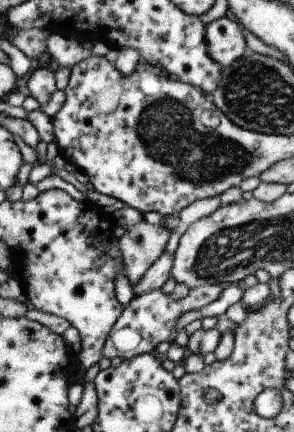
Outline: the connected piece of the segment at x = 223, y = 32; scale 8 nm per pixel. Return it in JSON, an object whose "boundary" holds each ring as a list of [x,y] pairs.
{"boundary":[[[216,19],[207,25],[208,51],[223,68],[231,66],[249,51],[244,29],[228,19]]]}

